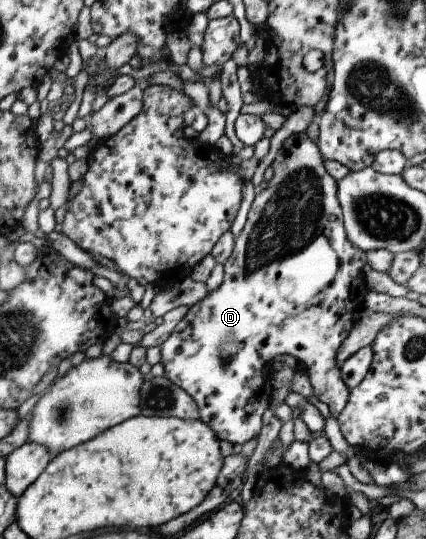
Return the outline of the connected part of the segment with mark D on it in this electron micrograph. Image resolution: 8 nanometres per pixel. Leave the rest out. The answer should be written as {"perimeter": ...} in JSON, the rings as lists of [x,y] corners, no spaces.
{"perimeter":[[[300,133],[298,135],[291,135],[288,137],[282,147],[278,150],[277,154],[275,155],[274,161],[271,163],[271,168],[273,171],[273,176],[268,182],[268,186],[266,189],[261,190],[259,193],[256,193],[254,196],[254,199],[250,205],[250,208],[247,212],[246,220],[243,225],[243,228],[241,232],[239,233],[238,237],[233,239],[233,248],[230,254],[230,257],[227,257],[225,259],[225,262],[223,263],[223,280],[222,283],[212,292],[208,292],[206,294],[205,298],[202,298],[198,303],[195,303],[194,305],[191,305],[190,307],[187,307],[187,312],[186,314],[180,319],[172,331],[170,331],[170,334],[168,335],[167,339],[159,345],[159,351],[160,351],[160,359],[159,363],[163,367],[163,375],[168,378],[168,381],[170,383],[173,383],[177,388],[182,389],[182,391],[185,391],[193,400],[194,403],[197,405],[197,410],[199,411],[199,419],[204,422],[206,425],[209,425],[209,428],[215,433],[216,437],[219,440],[226,440],[229,441],[232,445],[234,443],[239,443],[242,444],[244,441],[248,441],[248,439],[255,437],[258,435],[258,432],[260,431],[260,427],[262,427],[262,422],[260,421],[262,412],[264,409],[269,407],[269,401],[270,401],[270,395],[271,395],[271,390],[269,386],[269,381],[271,378],[271,370],[269,369],[269,365],[276,357],[276,355],[284,355],[284,353],[288,355],[294,356],[299,365],[303,370],[305,370],[310,385],[312,386],[312,391],[314,392],[314,396],[316,399],[322,401],[326,407],[329,409],[329,413],[334,416],[335,418],[337,415],[344,409],[346,400],[347,400],[347,395],[349,392],[349,389],[344,385],[344,382],[342,381],[342,378],[340,377],[339,374],[339,369],[337,365],[335,364],[335,353],[337,352],[336,350],[338,349],[338,346],[340,345],[340,342],[348,335],[348,332],[350,331],[350,328],[353,326],[353,324],[356,322],[356,318],[359,317],[362,312],[364,311],[364,305],[363,305],[363,299],[365,298],[365,295],[367,294],[367,285],[362,282],[361,279],[361,267],[364,265],[364,263],[367,263],[366,259],[366,254],[361,250],[358,249],[357,247],[354,247],[347,239],[345,236],[345,231],[343,228],[343,217],[341,216],[341,207],[339,206],[337,197],[336,197],[336,182],[332,177],[330,177],[329,173],[326,173],[326,170],[324,169],[323,166],[323,157],[320,155],[319,149],[317,148],[317,145],[313,142],[308,140],[304,133]]]}

